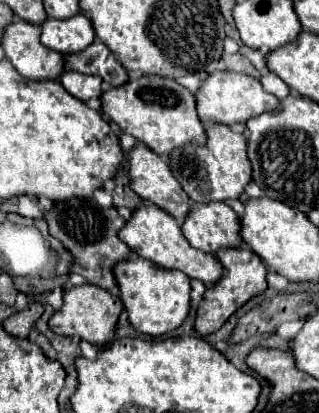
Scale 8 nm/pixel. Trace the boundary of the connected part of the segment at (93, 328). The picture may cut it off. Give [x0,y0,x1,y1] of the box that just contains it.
[48,283,122,347]

